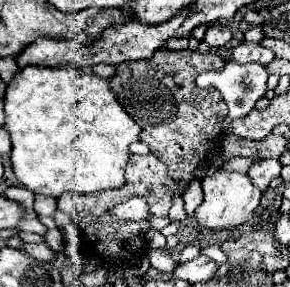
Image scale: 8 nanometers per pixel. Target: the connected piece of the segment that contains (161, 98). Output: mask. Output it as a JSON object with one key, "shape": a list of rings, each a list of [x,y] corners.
{"shape":[[[159,48],[149,60],[123,62],[117,66],[115,76],[109,78],[109,88],[125,108],[125,112],[143,128],[141,142],[151,148],[151,154],[161,158],[169,176],[179,184],[178,193],[169,210],[171,220],[183,220],[187,214],[182,197],[183,188],[193,180],[193,172],[205,164],[209,152],[223,136],[217,114],[227,114],[225,102],[215,88],[197,88],[195,78],[207,70],[221,70],[223,58],[215,52],[199,54],[191,50],[165,50]]]}

